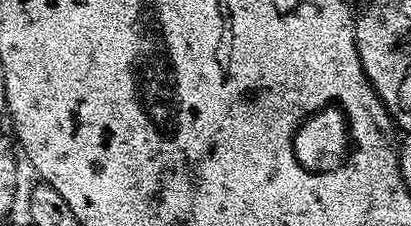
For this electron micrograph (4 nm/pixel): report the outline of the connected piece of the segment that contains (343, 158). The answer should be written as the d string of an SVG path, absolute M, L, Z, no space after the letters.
M324 100L324 104L316 104L316 108L294 110L294 119L288 124L288 152L292 152L292 160L297 160L298 166L311 172L324 176L344 172L344 168L352 164L352 156L356 156L356 131L352 129L352 116L348 116L344 100Z

